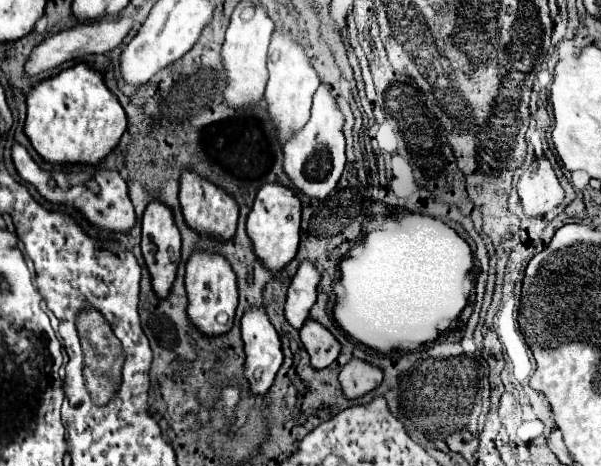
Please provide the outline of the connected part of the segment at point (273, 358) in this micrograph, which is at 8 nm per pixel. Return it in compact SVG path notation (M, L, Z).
M248 309L242 317L244 341L244 377L254 395L264 395L282 365L280 339L262 309Z

